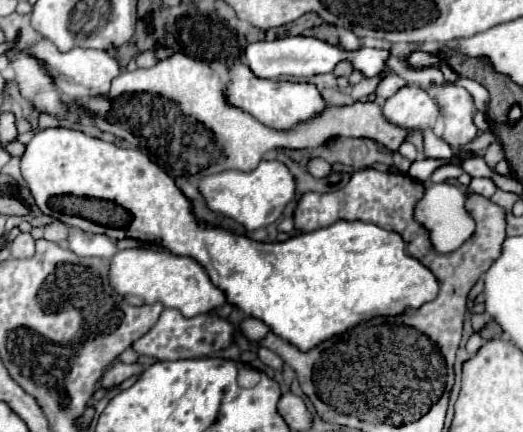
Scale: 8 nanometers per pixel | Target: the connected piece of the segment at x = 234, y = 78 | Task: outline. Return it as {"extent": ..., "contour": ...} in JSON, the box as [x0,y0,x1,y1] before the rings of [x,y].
{"extent":[224,57,326,130],"contour":[[[241,57],[229,61],[228,86],[224,90],[228,106],[240,108],[248,114],[252,114],[256,120],[260,120],[264,126],[274,130],[288,130],[294,124],[308,120],[316,116],[316,112],[322,112],[326,108],[324,98],[312,84],[294,84],[294,82],[274,82],[274,80],[262,80],[256,78],[250,68],[244,64]]]}

